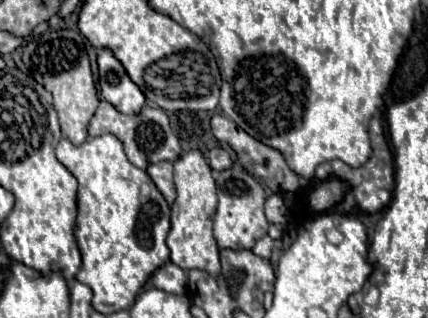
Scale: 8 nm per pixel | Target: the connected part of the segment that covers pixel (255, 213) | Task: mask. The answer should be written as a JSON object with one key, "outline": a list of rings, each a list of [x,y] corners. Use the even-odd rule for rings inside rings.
{"outline":[[[226,169],[222,173],[214,173],[216,189],[218,189],[218,209],[214,217],[214,237],[220,247],[226,249],[252,249],[254,243],[268,233],[268,219],[264,213],[266,193],[262,185],[242,169]]]}

